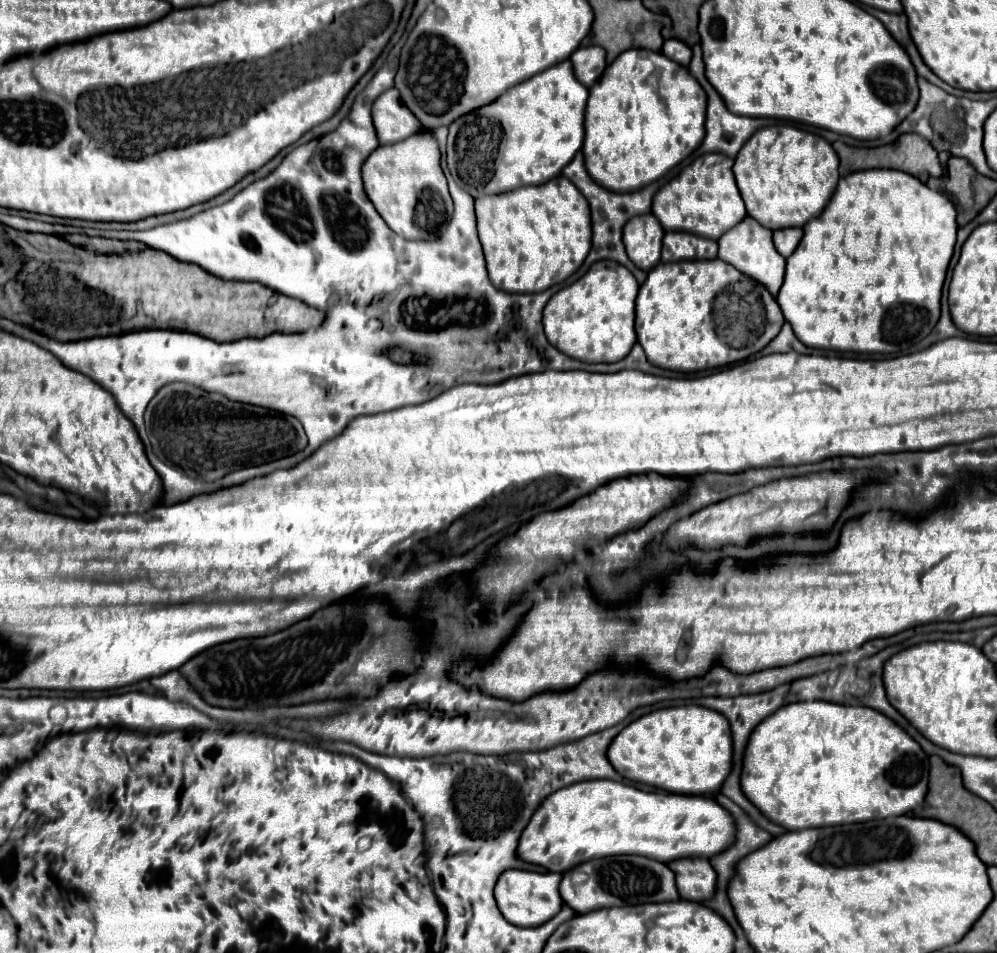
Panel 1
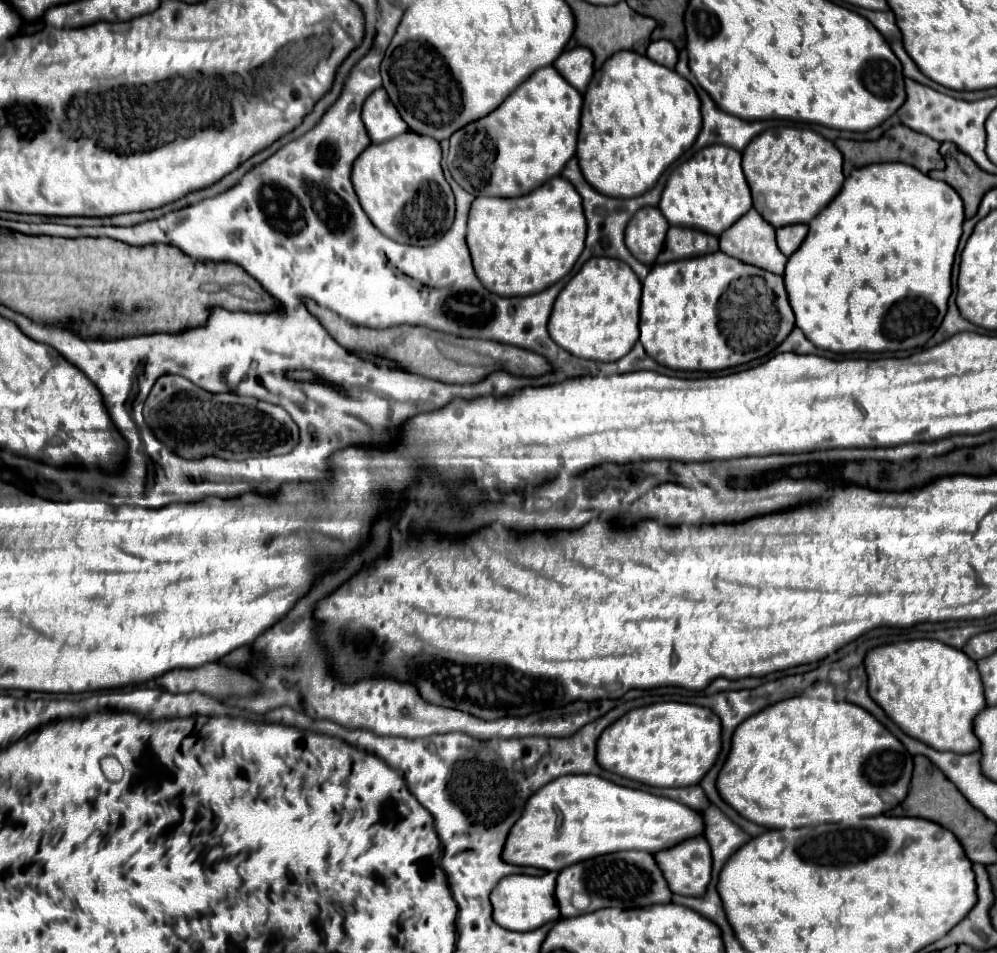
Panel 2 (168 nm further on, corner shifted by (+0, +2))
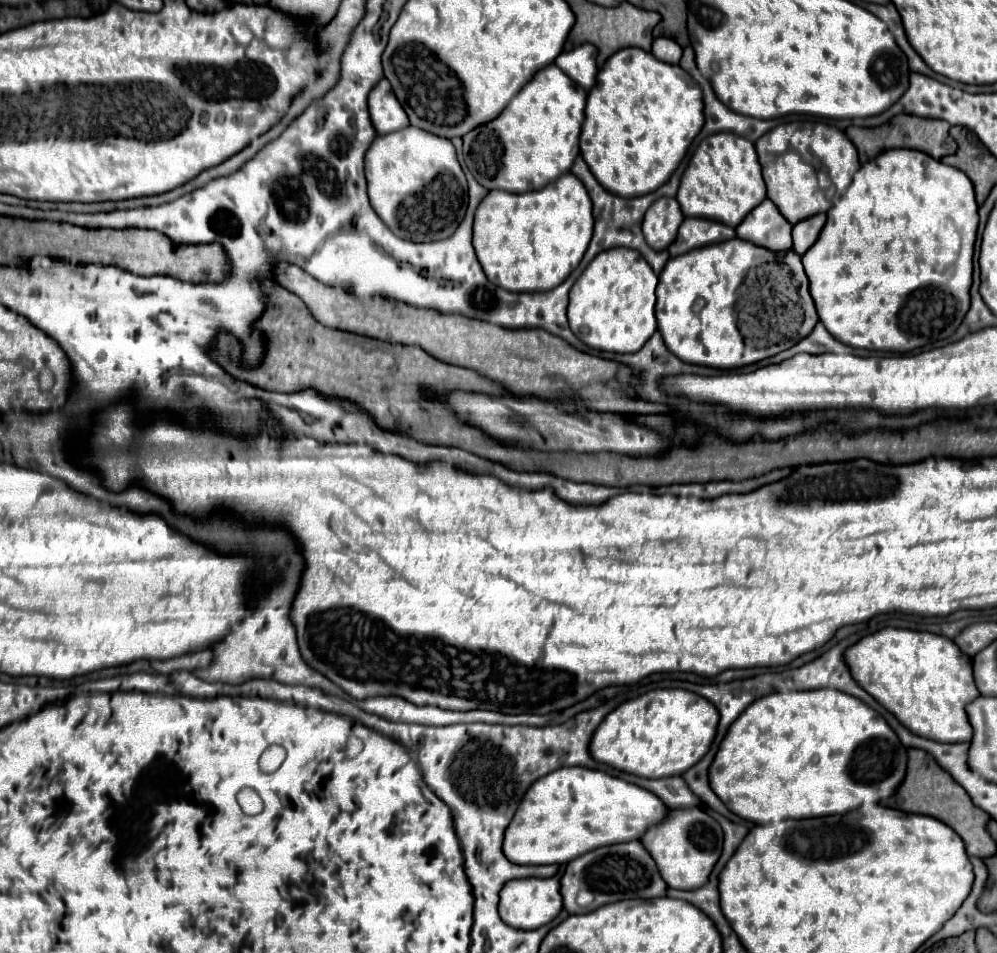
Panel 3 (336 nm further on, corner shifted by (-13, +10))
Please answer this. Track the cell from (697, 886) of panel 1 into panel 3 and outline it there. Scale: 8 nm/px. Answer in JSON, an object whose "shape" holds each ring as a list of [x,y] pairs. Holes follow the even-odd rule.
{"shape":[[[703,808],[673,810],[673,818],[661,826],[653,826],[653,830],[649,830],[641,842],[645,842],[649,852],[653,852],[653,858],[657,858],[657,866],[661,866],[661,874],[671,888],[695,890],[709,882],[709,874],[713,872],[713,866],[721,854],[723,830]]]}

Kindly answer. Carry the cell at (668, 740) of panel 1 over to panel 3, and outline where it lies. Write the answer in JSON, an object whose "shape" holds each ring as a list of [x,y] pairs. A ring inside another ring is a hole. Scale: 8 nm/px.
{"shape":[[[651,690],[635,700],[623,702],[617,706],[593,734],[591,740],[591,756],[597,762],[609,764],[617,770],[637,774],[643,778],[669,778],[681,776],[689,768],[693,768],[709,750],[717,734],[719,714],[717,708],[705,700],[703,696],[689,690]]]}

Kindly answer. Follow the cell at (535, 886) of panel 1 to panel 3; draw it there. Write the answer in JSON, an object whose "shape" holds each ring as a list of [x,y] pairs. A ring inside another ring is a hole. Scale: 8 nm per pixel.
{"shape":[[[559,870],[557,876],[551,878],[517,878],[509,880],[503,890],[501,890],[501,900],[499,900],[499,916],[503,918],[505,924],[513,928],[539,928],[549,924],[557,914],[563,910],[563,898],[561,898],[561,876],[563,870]]]}

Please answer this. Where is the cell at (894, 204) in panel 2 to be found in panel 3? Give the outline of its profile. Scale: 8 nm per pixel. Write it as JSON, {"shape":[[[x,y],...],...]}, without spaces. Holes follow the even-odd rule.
{"shape":[[[907,148],[887,150],[879,154],[877,158],[869,160],[857,170],[849,190],[841,196],[835,208],[827,212],[827,224],[823,226],[817,242],[801,258],[805,266],[805,274],[809,278],[809,290],[813,294],[819,320],[829,330],[829,334],[833,334],[833,338],[837,338],[839,342],[853,346],[853,348],[867,348],[867,350],[909,352],[929,342],[949,338],[969,310],[969,288],[971,288],[971,276],[973,276],[973,246],[975,246],[975,236],[977,236],[977,224],[979,224],[979,216],[977,216],[973,184],[961,170],[941,164],[925,152],[907,150]]]}

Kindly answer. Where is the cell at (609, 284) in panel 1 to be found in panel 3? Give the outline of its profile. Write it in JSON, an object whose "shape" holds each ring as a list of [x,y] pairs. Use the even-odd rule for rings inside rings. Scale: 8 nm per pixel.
{"shape":[[[631,248],[603,250],[593,258],[569,292],[569,326],[589,348],[631,354],[657,330],[655,322],[657,274],[647,260]]]}

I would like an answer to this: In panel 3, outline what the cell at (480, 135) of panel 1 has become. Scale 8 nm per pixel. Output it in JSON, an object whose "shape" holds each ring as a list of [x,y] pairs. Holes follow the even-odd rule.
{"shape":[[[555,64],[539,70],[533,80],[509,102],[509,106],[491,122],[477,126],[463,136],[463,156],[469,172],[487,190],[507,192],[531,192],[541,190],[557,176],[571,170],[573,160],[579,156],[579,134],[585,120],[587,92],[577,86],[561,68]]]}

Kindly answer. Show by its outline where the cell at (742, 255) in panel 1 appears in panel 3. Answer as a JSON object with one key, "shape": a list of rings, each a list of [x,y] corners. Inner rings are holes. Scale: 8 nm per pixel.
{"shape":[[[767,198],[755,210],[751,210],[745,220],[737,226],[737,236],[769,250],[787,252],[791,250],[791,228],[793,226]]]}

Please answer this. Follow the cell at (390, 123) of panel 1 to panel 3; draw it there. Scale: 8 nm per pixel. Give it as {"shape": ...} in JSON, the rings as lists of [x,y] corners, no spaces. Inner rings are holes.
{"shape":[[[383,78],[369,94],[369,114],[379,134],[391,134],[409,126],[409,116],[397,102],[389,80]]]}

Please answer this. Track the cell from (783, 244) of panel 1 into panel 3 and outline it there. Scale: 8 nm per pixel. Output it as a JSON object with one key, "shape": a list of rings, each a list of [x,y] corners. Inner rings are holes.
{"shape":[[[817,214],[813,218],[797,222],[793,226],[793,250],[797,254],[805,254],[809,246],[817,240],[823,226],[825,226],[825,214]]]}

